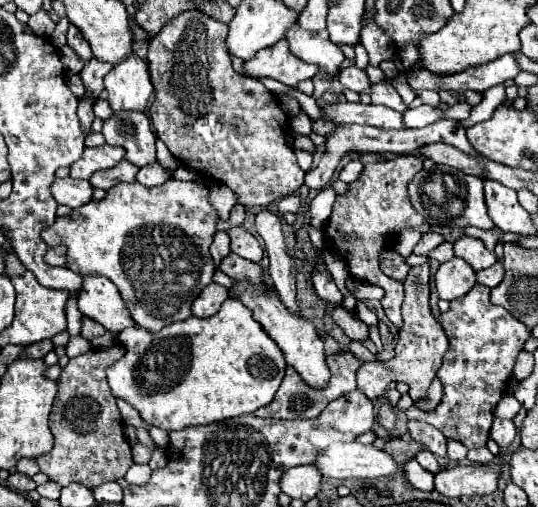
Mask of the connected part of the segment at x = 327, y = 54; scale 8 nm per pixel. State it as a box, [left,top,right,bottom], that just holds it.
[286,26,344,76]

